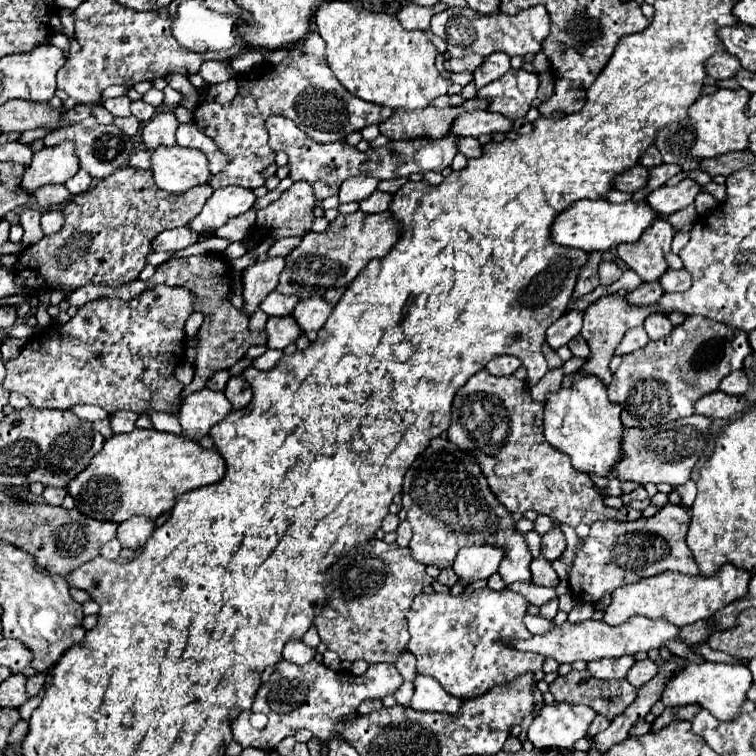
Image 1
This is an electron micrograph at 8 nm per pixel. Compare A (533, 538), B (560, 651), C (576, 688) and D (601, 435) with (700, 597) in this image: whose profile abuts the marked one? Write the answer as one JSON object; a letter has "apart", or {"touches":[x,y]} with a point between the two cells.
{"A":"apart","B":{"touches":[645,617]},"C":"apart","D":"apart"}

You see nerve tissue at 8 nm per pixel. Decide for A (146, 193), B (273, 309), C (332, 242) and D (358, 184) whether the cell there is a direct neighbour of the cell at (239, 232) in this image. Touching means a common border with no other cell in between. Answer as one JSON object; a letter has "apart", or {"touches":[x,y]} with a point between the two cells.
{"A":"apart","B":"apart","C":"apart","D":"apart"}

